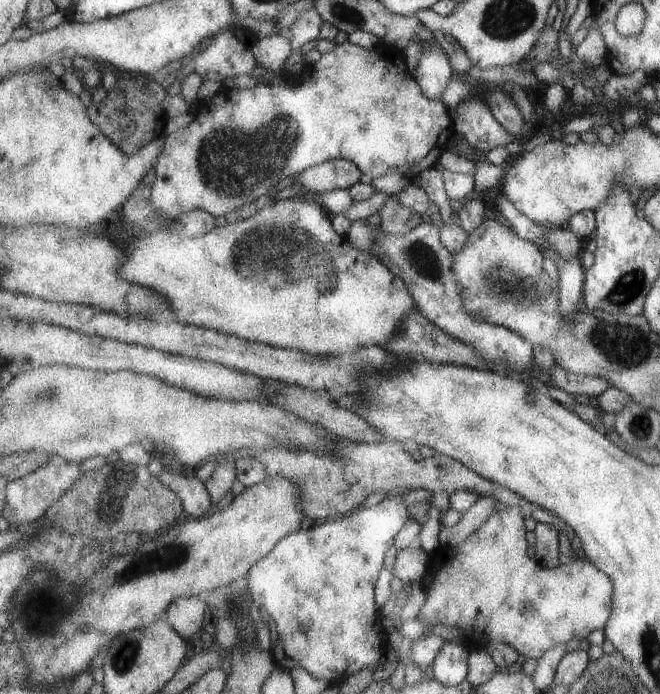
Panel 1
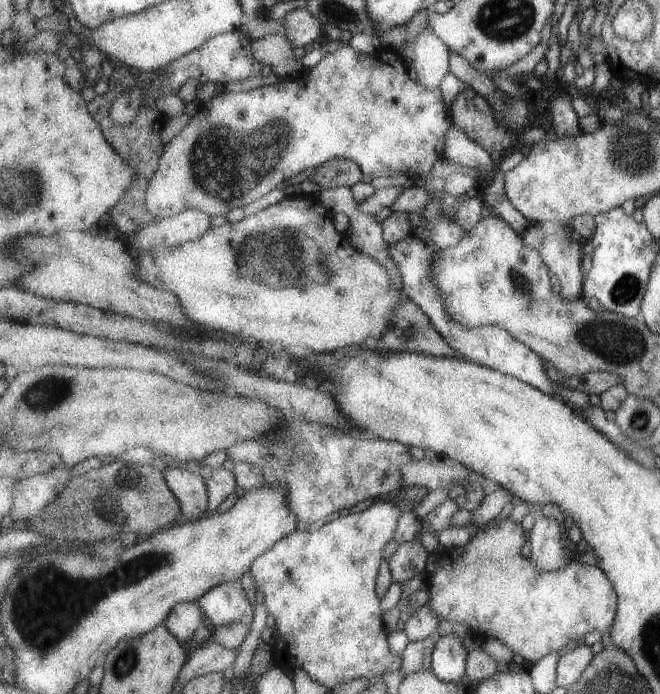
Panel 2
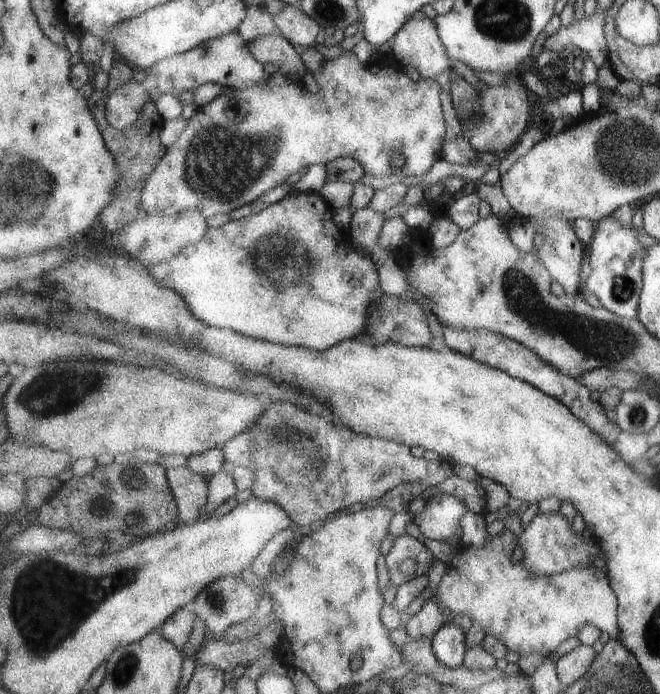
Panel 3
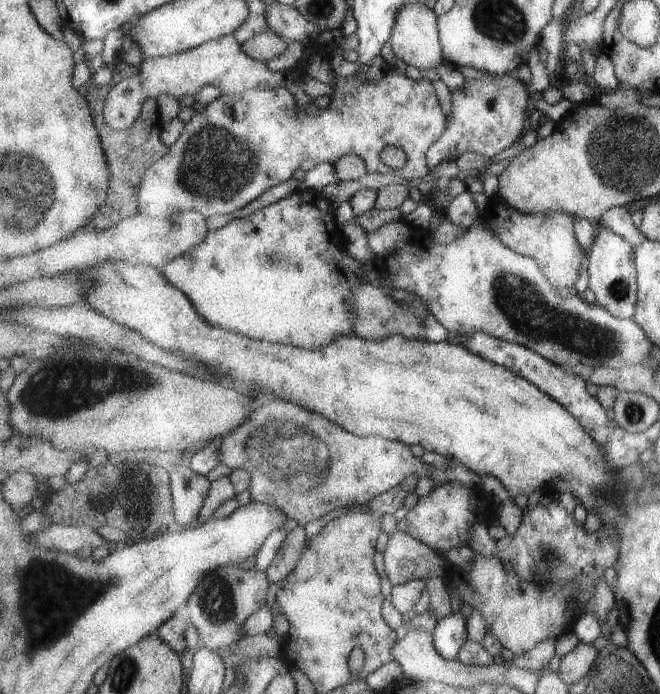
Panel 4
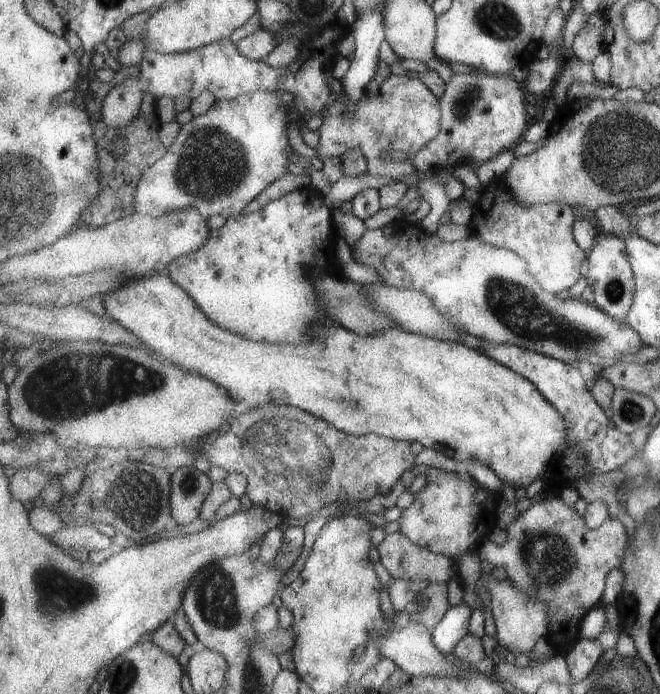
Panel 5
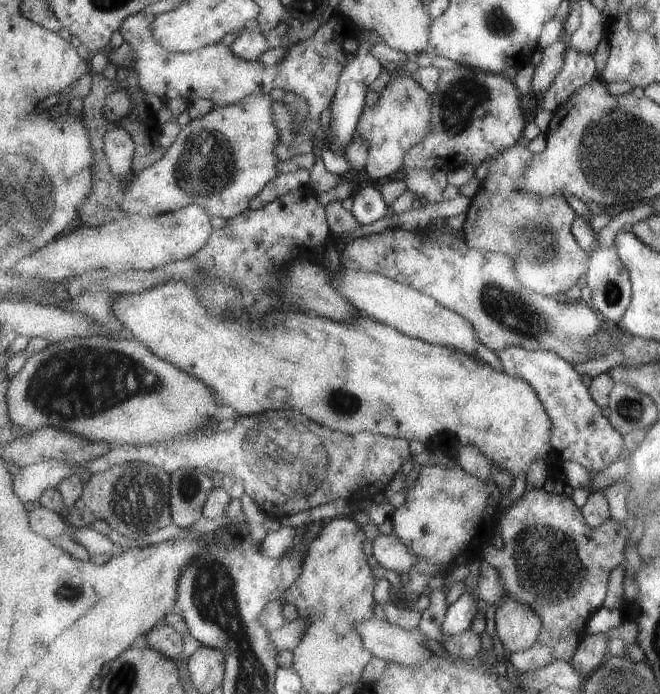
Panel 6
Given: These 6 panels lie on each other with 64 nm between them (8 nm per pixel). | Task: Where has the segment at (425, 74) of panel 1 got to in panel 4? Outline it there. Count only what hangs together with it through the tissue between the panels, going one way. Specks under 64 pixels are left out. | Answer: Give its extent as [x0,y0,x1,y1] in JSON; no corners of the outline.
[389,2,447,70]

